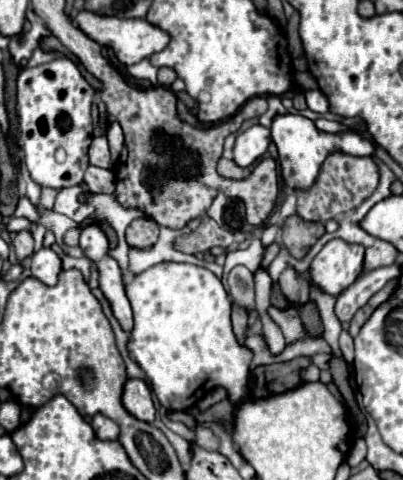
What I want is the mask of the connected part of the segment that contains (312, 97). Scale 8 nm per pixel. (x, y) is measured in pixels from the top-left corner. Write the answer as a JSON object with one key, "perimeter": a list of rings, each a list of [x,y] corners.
{"perimeter":[[[308,90],[306,92],[306,102],[308,102],[308,108],[314,110],[314,112],[328,112],[330,110],[330,104],[328,104],[328,98],[320,92],[320,90]]]}

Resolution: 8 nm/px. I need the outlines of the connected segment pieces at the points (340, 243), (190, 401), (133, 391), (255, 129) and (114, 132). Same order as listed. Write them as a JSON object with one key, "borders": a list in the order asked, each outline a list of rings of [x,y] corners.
{"borders":[[[[340,238],[326,242],[310,262],[308,282],[320,288],[320,292],[324,294],[340,296],[362,276],[364,252],[364,246],[350,244]]],[[[156,264],[154,268],[136,274],[134,280],[126,286],[126,294],[134,312],[134,332],[130,334],[128,342],[130,358],[136,360],[138,366],[144,370],[156,398],[166,410],[188,410],[216,386],[226,388],[228,400],[234,406],[246,402],[246,398],[250,396],[248,366],[252,360],[252,352],[240,346],[234,338],[230,324],[232,300],[224,290],[220,278],[216,278],[206,268],[192,264]]],[[[128,378],[124,384],[122,392],[122,404],[124,408],[138,420],[152,422],[154,420],[154,404],[152,404],[152,394],[150,388],[146,386],[144,380],[138,378]]],[[[256,124],[240,132],[234,142],[234,162],[242,168],[254,164],[270,144],[270,130]]],[[[112,124],[108,126],[108,134],[106,134],[108,142],[110,142],[110,150],[112,150],[112,162],[118,160],[118,154],[120,154],[120,148],[122,148],[122,130],[118,124]]]]}

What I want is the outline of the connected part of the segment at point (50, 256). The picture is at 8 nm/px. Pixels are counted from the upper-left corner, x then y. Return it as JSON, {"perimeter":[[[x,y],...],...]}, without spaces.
{"perimeter":[[[42,248],[32,256],[32,276],[46,286],[56,286],[62,272],[62,260],[52,248]]]}

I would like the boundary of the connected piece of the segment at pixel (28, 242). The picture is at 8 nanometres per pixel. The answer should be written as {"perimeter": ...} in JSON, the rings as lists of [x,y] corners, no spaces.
{"perimeter":[[[22,230],[22,232],[18,232],[12,244],[14,244],[14,250],[16,250],[16,254],[18,254],[18,258],[20,258],[20,260],[24,260],[26,256],[32,256],[34,240],[32,240],[30,230]]]}

